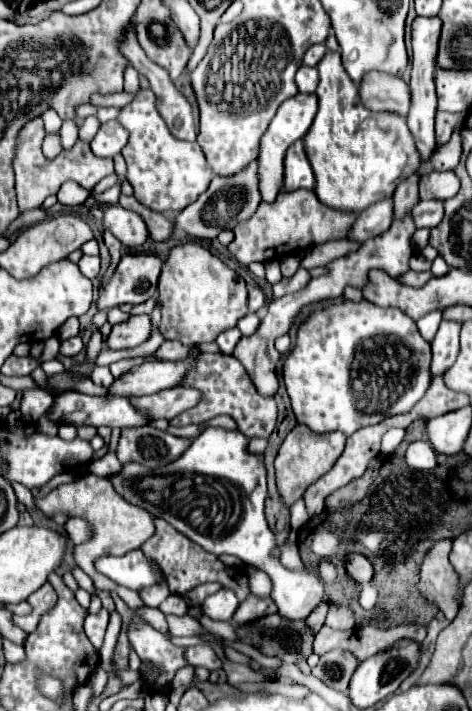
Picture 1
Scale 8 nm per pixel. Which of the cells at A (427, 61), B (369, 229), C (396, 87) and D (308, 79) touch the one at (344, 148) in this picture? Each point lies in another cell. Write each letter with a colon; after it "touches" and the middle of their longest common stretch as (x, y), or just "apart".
A: touches (413, 137)
B: touches (373, 203)
C: touches (373, 110)
D: touches (318, 79)

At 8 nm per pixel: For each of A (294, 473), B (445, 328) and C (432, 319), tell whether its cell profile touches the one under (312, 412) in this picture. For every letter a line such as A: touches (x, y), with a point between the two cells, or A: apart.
A: touches (321, 433)
B: touches (430, 361)
C: touches (421, 334)

